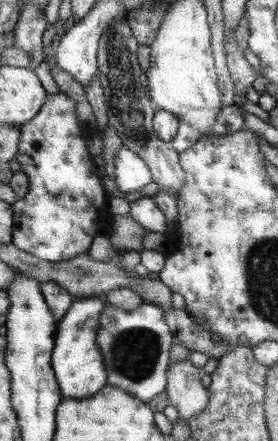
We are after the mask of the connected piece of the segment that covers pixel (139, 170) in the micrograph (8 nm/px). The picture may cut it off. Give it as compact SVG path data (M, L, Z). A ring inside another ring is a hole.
M121 145L114 157L116 187L121 194L139 191L152 182L147 165L131 149Z

